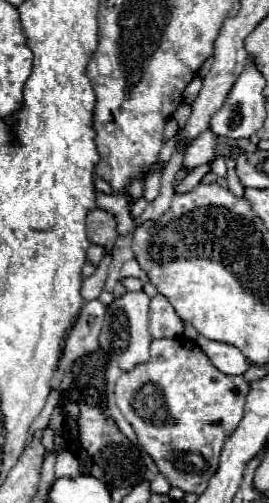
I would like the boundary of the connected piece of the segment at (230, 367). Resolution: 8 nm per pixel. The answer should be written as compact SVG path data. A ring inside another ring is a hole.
M203 335L197 337L197 345L205 351L205 355L211 359L211 363L227 375L243 375L249 365L245 355L233 345L211 341L211 339L205 339Z

